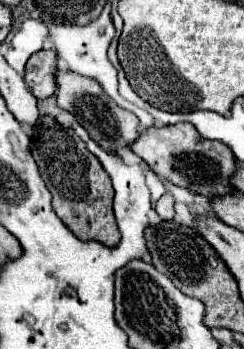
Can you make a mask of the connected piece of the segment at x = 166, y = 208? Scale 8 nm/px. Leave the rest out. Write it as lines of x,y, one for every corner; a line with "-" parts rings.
160,198
154,208
156,208
156,212
160,214
162,220
172,220
174,218
174,198

